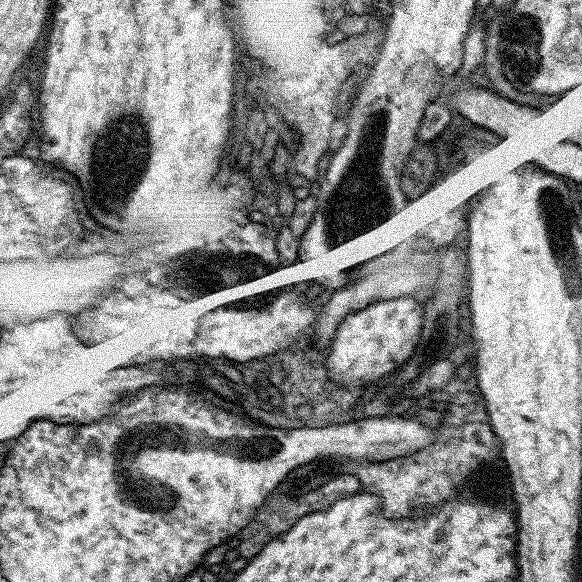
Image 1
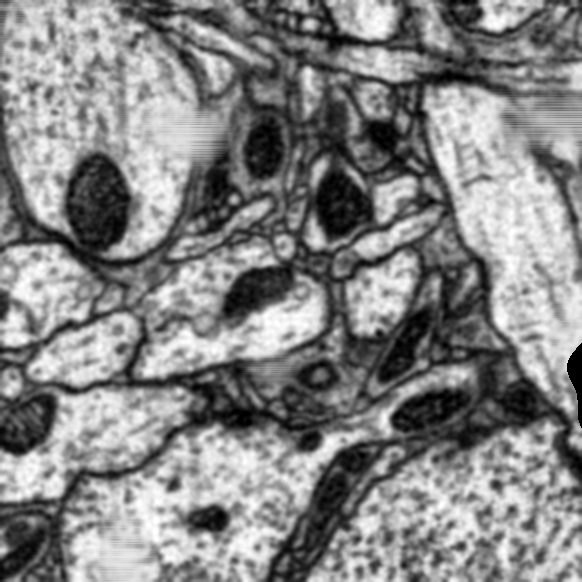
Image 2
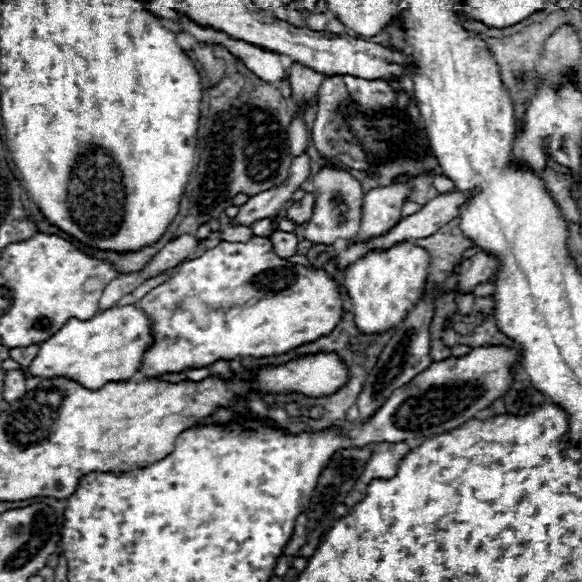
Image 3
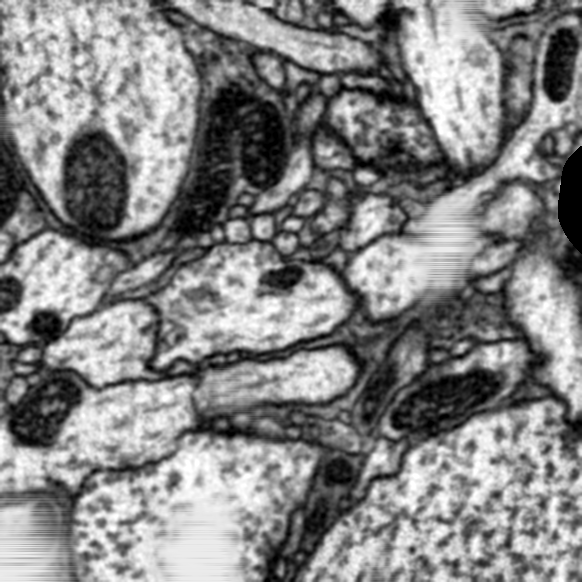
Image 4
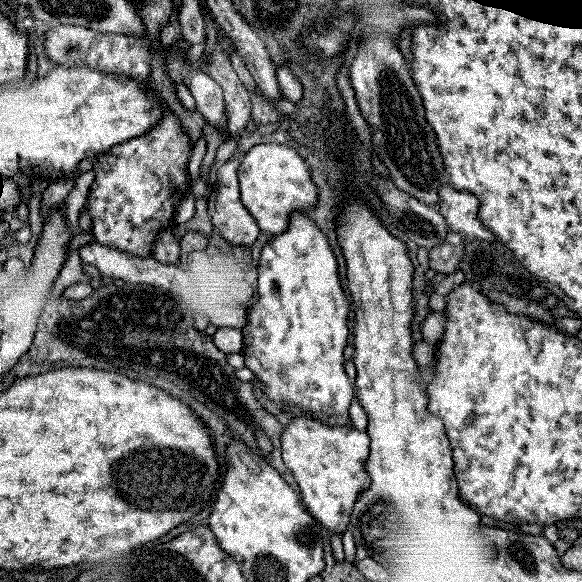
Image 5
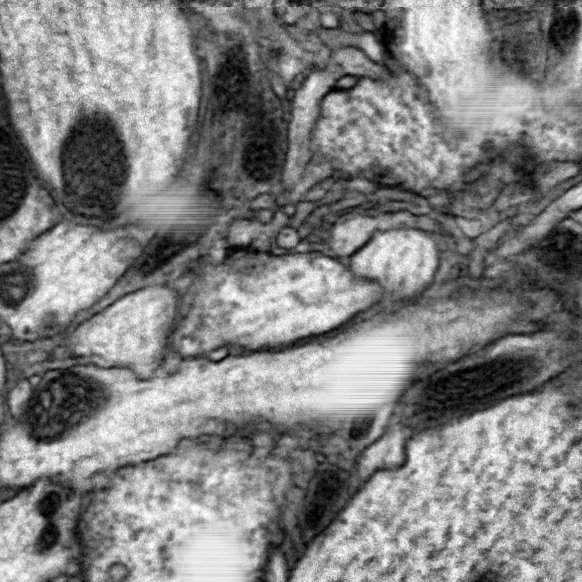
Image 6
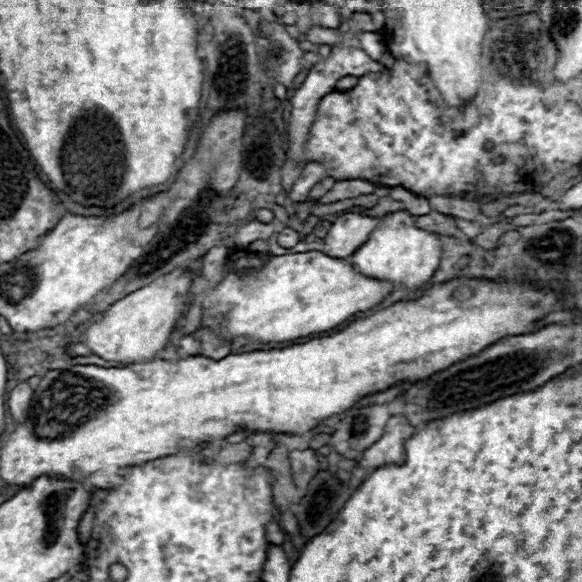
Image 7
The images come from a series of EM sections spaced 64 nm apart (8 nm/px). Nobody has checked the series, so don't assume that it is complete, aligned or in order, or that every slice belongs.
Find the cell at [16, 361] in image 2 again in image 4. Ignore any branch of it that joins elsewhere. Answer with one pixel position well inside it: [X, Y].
[29, 355]

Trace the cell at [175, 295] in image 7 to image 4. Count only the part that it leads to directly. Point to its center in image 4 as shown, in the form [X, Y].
[114, 345]

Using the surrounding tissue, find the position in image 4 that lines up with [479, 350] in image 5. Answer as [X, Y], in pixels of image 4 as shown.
[246, 483]

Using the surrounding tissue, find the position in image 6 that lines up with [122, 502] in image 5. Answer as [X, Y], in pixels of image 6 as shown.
[68, 138]

